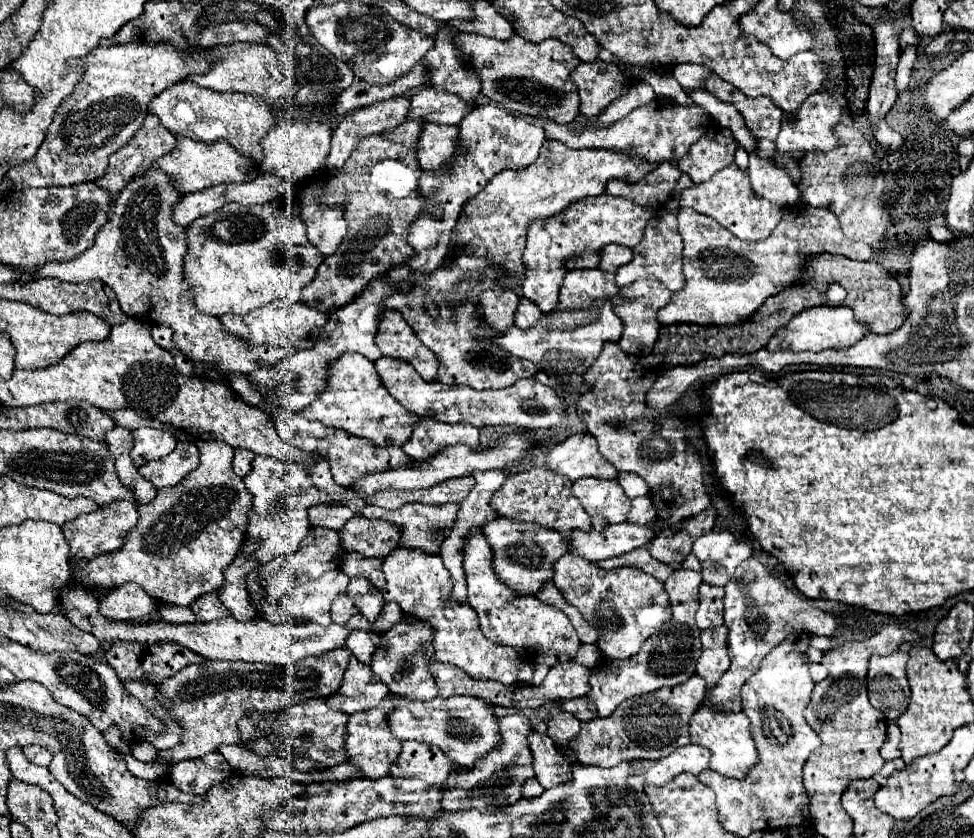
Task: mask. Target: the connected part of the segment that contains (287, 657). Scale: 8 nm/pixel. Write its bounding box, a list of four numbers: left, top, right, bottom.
[59,586,401,666]

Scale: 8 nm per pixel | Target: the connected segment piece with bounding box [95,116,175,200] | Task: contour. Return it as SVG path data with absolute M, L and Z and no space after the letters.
M149 116L145 122L143 122L143 128L127 142L125 148L121 148L117 154L109 156L109 164L105 168L105 174L101 178L95 180L95 184L107 192L113 194L113 200L117 198L117 194L139 174L139 172L145 172L147 168L153 166L155 160L159 160L165 152L171 152L175 148L175 136L163 128L159 124L159 120L155 116Z

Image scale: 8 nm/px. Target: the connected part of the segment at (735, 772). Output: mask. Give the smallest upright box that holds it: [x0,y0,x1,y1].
[689,704,757,780]

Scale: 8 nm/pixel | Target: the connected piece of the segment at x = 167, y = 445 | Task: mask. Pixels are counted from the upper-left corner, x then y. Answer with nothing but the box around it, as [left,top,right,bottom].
[131,428,177,466]

